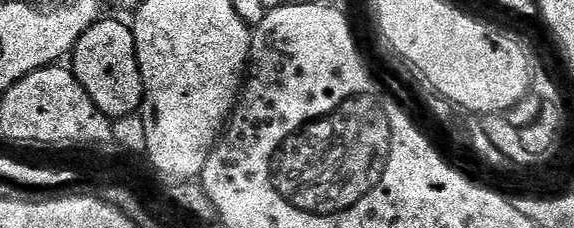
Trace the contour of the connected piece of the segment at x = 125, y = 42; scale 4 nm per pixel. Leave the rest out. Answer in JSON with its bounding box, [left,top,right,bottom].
[73,18,143,118]

